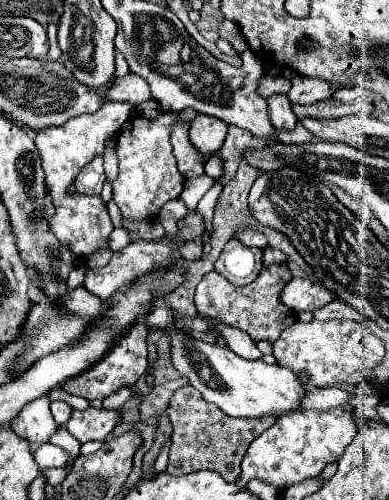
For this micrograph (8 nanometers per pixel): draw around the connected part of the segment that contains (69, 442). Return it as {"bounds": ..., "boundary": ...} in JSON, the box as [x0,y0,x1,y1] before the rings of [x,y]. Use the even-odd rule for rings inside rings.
{"bounds":[48,426,80,470],"boundary":[[[58,426],[56,428],[56,432],[50,436],[50,440],[48,440],[50,444],[56,444],[56,446],[60,446],[60,448],[64,448],[66,452],[68,452],[68,458],[70,458],[70,462],[68,462],[68,466],[66,466],[66,470],[70,470],[72,468],[72,462],[74,462],[74,458],[80,454],[80,442],[66,430],[66,428],[62,428],[62,426]]]}

